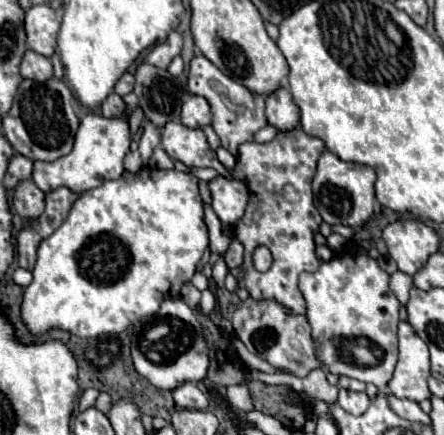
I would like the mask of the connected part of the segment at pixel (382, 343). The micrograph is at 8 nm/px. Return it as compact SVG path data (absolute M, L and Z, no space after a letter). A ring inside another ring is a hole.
M367 250L355 252L355 254L345 254L339 252L335 254L329 262L323 262L317 272L303 272L299 276L299 288L303 292L303 298L307 302L307 322L311 326L311 336L315 344L315 356L321 362L321 366L337 376L347 376L355 378L361 382L371 382L377 388L385 388L387 382L391 380L391 370L395 370L397 362L397 324L399 324L399 300L393 296L389 290L389 274L379 268L377 260L367 254ZM341 338L367 338L371 344L371 350L375 358L379 360L377 366L371 368L359 368L357 364L347 364L339 358L339 340Z

